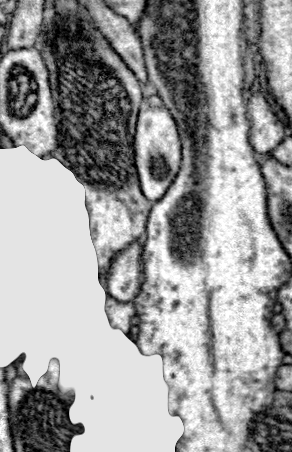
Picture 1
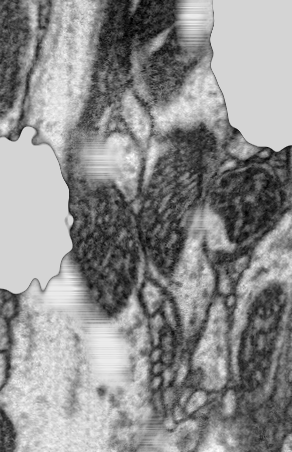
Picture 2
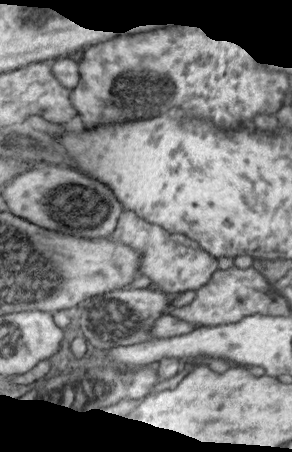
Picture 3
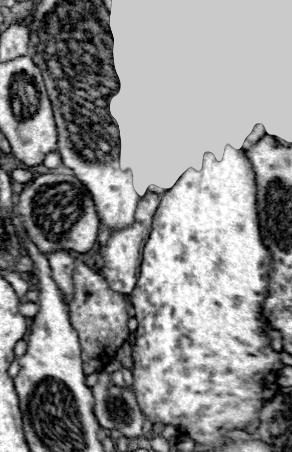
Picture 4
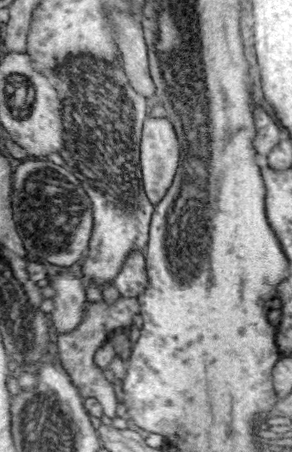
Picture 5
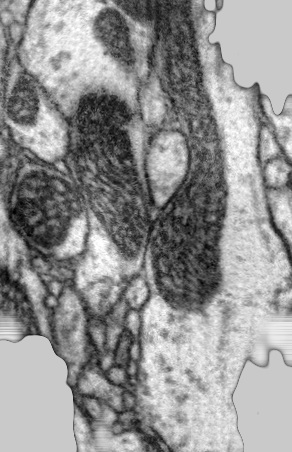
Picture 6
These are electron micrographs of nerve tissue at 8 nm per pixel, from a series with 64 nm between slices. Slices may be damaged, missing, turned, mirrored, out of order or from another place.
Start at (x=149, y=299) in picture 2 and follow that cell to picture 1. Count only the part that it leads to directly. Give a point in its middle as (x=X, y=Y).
(x=125, y=277)

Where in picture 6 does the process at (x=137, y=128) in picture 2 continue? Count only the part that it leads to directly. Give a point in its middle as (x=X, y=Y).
(x=155, y=101)

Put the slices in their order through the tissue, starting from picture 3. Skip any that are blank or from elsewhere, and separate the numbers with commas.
3, 4, 1, 5, 6, 2

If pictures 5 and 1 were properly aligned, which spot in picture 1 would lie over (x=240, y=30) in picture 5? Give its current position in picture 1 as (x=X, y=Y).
(x=242, y=34)

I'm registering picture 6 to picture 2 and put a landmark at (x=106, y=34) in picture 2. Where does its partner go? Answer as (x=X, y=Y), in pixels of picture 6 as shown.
(x=182, y=33)

